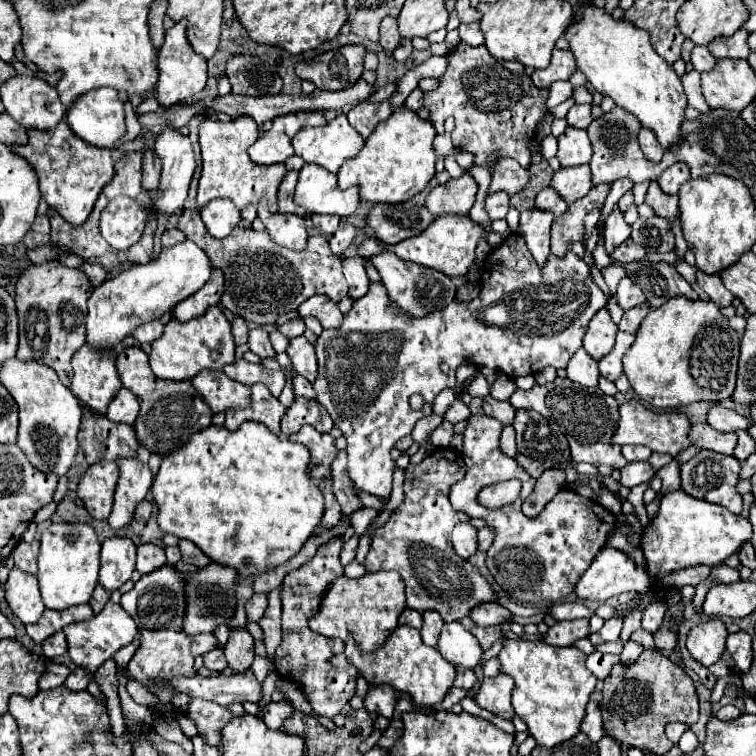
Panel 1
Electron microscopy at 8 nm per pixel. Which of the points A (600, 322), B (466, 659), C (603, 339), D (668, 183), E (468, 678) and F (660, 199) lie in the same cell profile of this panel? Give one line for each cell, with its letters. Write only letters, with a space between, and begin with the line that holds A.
A C
B
D
E
F

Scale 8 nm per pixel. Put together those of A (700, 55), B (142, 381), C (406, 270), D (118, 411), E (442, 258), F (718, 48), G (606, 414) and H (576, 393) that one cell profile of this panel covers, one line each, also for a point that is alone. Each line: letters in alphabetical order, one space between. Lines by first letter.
A
B
C
D
E
F
G H

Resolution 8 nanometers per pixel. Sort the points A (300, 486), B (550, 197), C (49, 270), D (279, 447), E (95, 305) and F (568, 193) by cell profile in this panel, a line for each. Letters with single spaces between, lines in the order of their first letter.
A D
B
C
E
F

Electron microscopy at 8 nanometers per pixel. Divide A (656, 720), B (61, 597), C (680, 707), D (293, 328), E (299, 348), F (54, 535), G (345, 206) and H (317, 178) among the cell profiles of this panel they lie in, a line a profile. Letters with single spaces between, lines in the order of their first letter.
A C
B F
D
E
G H

